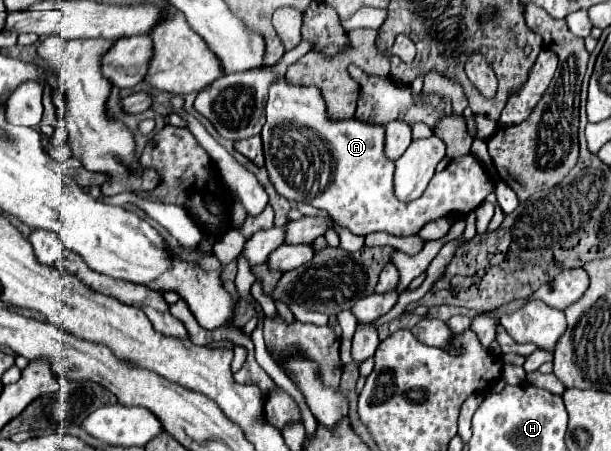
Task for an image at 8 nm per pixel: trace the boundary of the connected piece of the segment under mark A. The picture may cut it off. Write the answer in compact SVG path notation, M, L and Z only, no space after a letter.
M279 79L275 85L271 85L269 89L269 99L267 99L267 123L263 127L263 133L261 133L261 139L263 139L263 149L265 149L265 167L269 171L269 177L271 177L271 183L275 185L277 193L287 197L289 201L303 201L303 203L309 203L317 209L323 209L327 211L339 225L347 227L351 233L355 235L367 235L367 233L373 233L373 231L385 231L385 233L391 233L391 235L401 235L401 237L407 237L407 235L415 235L427 221L433 221L433 219L439 219L439 217L445 217L449 213L453 215L467 215L469 211L473 211L491 191L493 191L493 181L491 177L485 173L485 169L471 157L471 155L461 155L461 157L455 157L443 171L435 173L435 177L431 179L429 187L425 189L425 193L411 201L411 203L401 203L395 199L393 195L393 171L395 171L395 165L393 161L389 161L385 155L383 155L383 137L385 137L385 127L379 127L379 125L363 125L361 121L355 121L355 119L347 119L347 121L331 121L327 119L327 113L325 113L325 101L319 93L317 87L291 87L285 83L285 79Z

